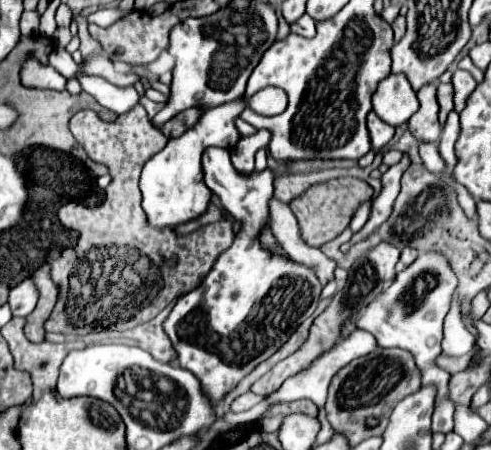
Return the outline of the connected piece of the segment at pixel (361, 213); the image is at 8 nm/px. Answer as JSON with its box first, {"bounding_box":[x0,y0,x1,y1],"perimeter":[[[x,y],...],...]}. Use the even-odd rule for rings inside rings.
{"bounding_box":[350,201,370,231],"perimeter":[[[364,201],[364,203],[360,205],[360,209],[354,213],[354,217],[352,217],[352,221],[350,221],[350,229],[360,231],[362,225],[366,223],[366,217],[368,217],[368,215],[370,215],[370,201]]]}

